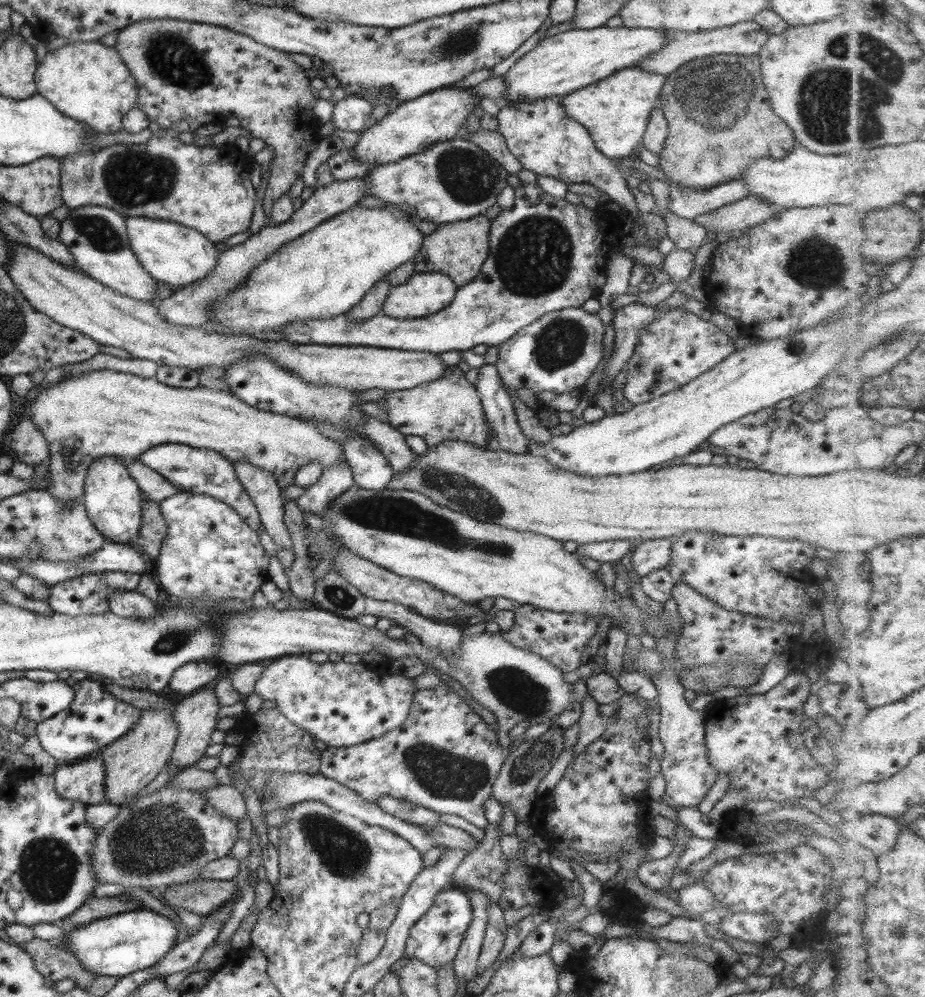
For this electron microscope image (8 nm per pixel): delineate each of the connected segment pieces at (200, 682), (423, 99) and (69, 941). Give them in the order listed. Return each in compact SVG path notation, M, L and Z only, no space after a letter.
M203 661L186 662L173 671L168 686L173 692L187 696L203 687L212 687L219 677L217 667Z
M441 87L426 92L399 103L375 125L360 133L351 149L358 161L370 164L371 168L419 154L436 143L457 138L457 131L466 124L468 114L478 106L479 98L471 88Z
M149 909L125 911L63 932L68 952L87 971L103 977L123 977L150 968L173 946L178 930L173 921Z

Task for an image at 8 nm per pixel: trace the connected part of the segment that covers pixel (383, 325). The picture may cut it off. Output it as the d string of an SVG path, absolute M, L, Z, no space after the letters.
M520 183L514 188L512 205L501 209L490 219L489 254L483 261L479 275L472 282L455 291L449 306L423 318L389 318L381 312L367 320L347 320L346 314L317 320L286 322L278 328L285 336L281 340L300 345L368 346L389 350L412 350L438 354L449 350L467 350L477 344L500 345L519 329L525 328L543 314L564 308L580 307L588 298L597 299L606 280L604 263L608 251L619 250L622 229L629 226L625 212L613 213L604 208L587 209L582 204L572 205L564 198L549 196L536 183Z

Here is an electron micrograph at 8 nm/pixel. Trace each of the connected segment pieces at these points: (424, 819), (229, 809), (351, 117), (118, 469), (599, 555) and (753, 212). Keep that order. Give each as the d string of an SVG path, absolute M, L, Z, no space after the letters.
M386 794L376 800L377 806L387 814L401 819L408 823L425 827L434 827L440 825L439 814L435 811L427 810L422 806L413 804L403 799L394 799Z
M219 784L200 793L220 815L235 819L236 822L246 816L243 795L235 787Z
M347 95L334 104L331 115L333 129L359 132L369 118L370 104L358 96Z
M102 456L86 468L82 493L83 507L91 525L106 541L127 545L137 538L141 528L142 495L133 479L129 478L126 466L117 457Z
M639 539L591 542L590 544L577 545L574 555L577 559L585 557L599 563L611 563L620 561L627 552L633 551L639 544L641 544Z
M751 194L711 212L697 215L692 221L703 226L706 232L714 232L719 238L724 238L731 230L745 232L775 214L770 210L770 204Z

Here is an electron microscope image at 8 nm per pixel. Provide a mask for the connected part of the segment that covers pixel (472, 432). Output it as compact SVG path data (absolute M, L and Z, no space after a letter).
M447 365L436 379L419 383L409 390L386 390L386 395L377 404L385 409L387 423L397 432L419 436L427 447L444 440L458 440L484 449L494 447L479 393L457 365Z

